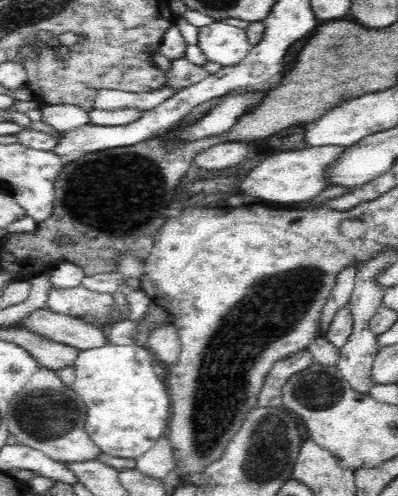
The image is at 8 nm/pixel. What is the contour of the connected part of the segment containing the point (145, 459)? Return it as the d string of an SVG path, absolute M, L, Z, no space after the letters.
M165 435L158 438L154 447L137 459L135 469L156 480L166 478L176 468L176 459L170 439Z

